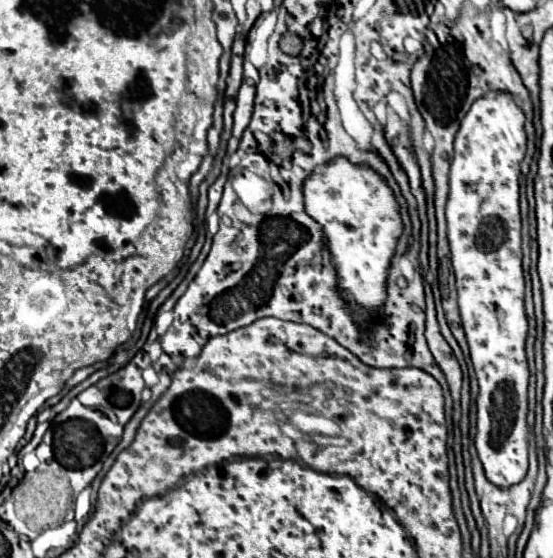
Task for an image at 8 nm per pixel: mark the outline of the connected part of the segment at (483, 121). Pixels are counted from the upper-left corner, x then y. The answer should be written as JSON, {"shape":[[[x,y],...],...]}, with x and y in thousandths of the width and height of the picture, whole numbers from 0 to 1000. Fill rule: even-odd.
{"shape":[[[893,163],[864,174],[839,206],[821,249],[821,285],[814,292],[814,349],[807,367],[810,435],[817,478],[825,489],[828,547],[835,586],[850,622],[850,643],[864,676],[864,776],[861,805],[879,855],[901,873],[940,866],[955,844],[955,651],[948,615],[955,575],[948,557],[948,493],[944,493],[942,384],[937,371],[940,292],[951,278],[951,206],[937,181],[915,163]]]}

